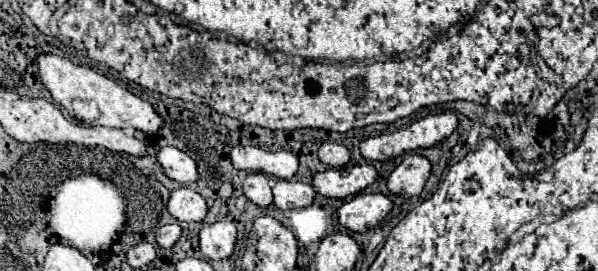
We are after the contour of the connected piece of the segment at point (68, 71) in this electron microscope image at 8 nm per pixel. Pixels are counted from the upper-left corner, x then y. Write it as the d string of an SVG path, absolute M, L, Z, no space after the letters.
M40 54L38 64L40 64L42 84L48 88L52 98L70 116L78 118L80 122L94 124L94 126L122 128L122 130L124 128L136 128L136 130L142 130L150 136L154 136L164 126L164 118L152 108L150 102L134 96L126 88L118 86L114 80L110 80L110 78L90 70L90 68L72 64L68 58L52 56L52 54Z

